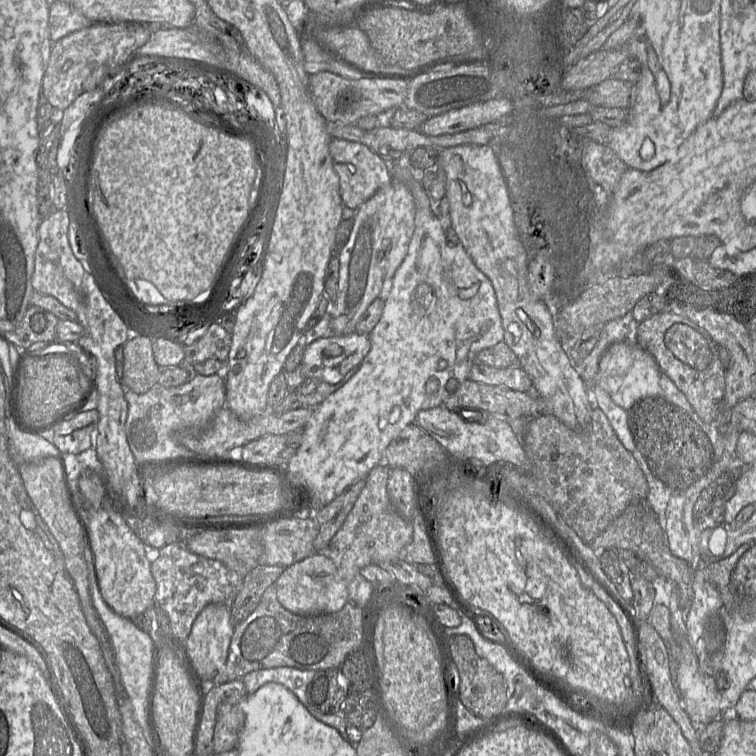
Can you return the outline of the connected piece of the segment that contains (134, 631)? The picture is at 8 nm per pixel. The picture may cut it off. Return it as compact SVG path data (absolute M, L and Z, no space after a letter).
M83 523L83 534L86 538L84 559L88 569L89 589L91 593L92 603L97 611L110 639L115 662L118 666L122 683L126 689L130 703L132 705L134 719L142 733L147 737L150 745L151 738L146 722L146 708L148 703L148 695L151 686L152 670L153 670L153 641L151 637L140 630L131 619L122 617L115 613L104 601L96 574L93 553L89 545L88 529Z

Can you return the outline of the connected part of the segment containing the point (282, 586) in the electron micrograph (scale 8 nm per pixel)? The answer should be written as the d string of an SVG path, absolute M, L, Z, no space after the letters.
M321 553L305 558L284 569L275 583L283 608L301 616L316 616L340 611L348 602L348 589L330 558Z

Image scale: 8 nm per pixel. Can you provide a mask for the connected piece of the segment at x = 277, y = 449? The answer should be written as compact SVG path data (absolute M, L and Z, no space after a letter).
M264 436L242 448L242 459L263 468L282 467L281 454L286 447L286 436Z

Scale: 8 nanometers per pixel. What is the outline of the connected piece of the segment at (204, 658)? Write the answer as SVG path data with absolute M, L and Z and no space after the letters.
M210 604L197 616L188 638L183 642L194 668L208 684L213 683L226 664L234 628L229 604Z

